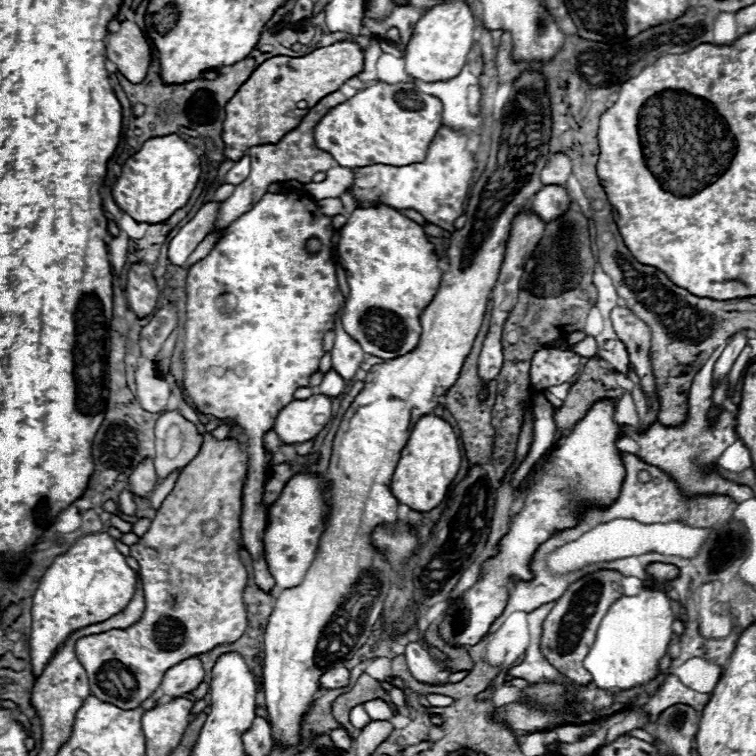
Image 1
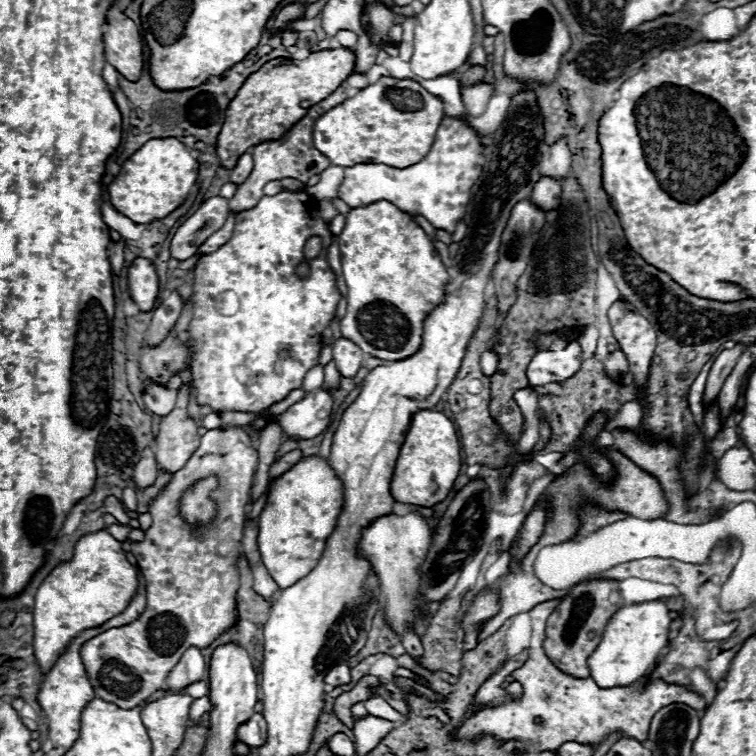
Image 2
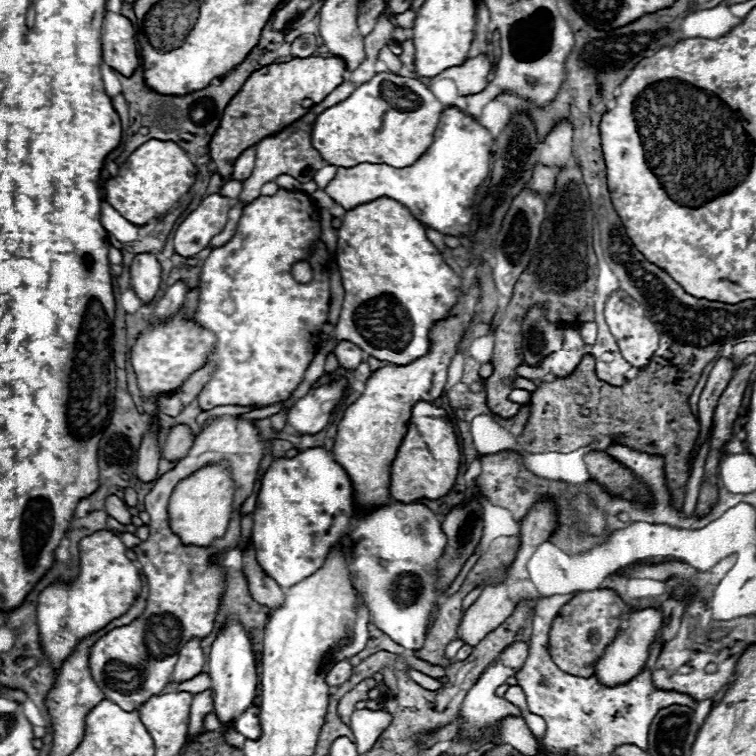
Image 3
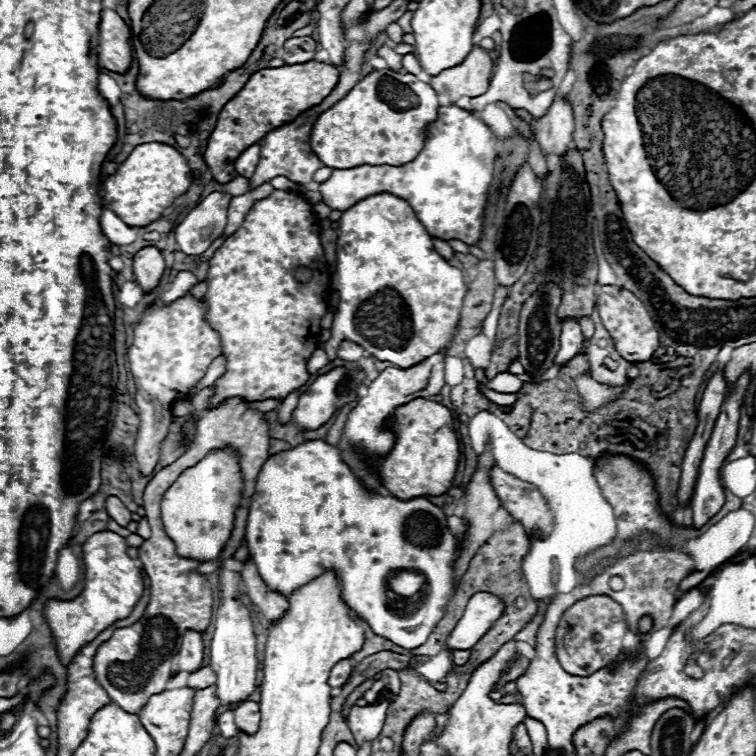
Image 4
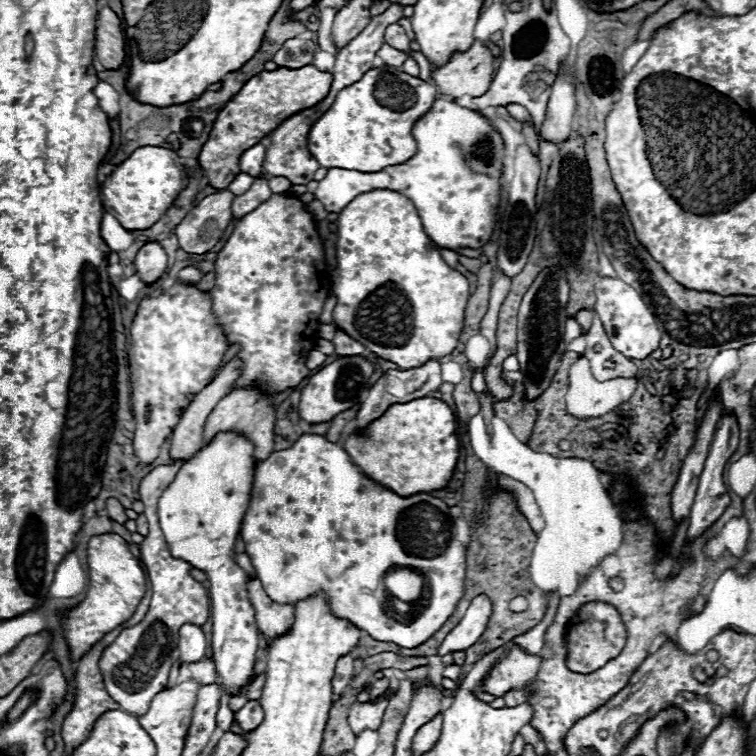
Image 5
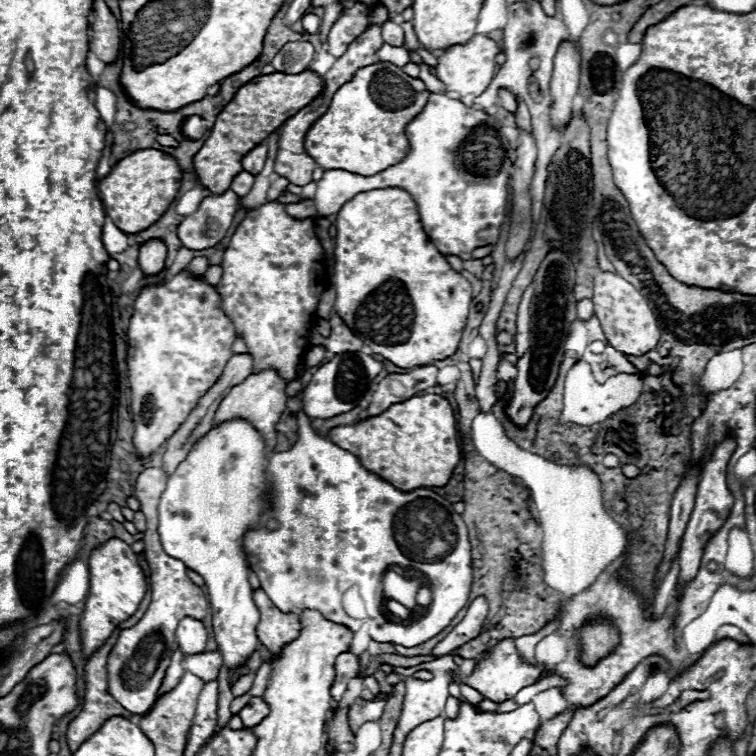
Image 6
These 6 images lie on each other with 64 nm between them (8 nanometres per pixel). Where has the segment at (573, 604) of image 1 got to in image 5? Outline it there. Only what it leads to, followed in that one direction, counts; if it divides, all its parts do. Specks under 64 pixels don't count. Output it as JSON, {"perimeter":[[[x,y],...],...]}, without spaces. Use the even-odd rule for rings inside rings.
{"perimeter":[[[588,602],[578,608],[564,630],[564,648],[566,648],[566,666],[572,672],[588,674],[602,668],[608,660],[616,658],[626,644],[626,626],[620,618],[620,612],[612,604]]]}

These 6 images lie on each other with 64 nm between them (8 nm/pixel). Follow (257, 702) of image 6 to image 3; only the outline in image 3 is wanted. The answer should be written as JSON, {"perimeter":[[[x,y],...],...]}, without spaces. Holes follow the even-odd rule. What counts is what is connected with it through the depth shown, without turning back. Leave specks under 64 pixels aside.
{"perimeter":[[[256,706],[248,708],[240,718],[236,718],[236,730],[248,738],[248,740],[258,740],[262,736],[262,724],[260,724],[260,710]]]}

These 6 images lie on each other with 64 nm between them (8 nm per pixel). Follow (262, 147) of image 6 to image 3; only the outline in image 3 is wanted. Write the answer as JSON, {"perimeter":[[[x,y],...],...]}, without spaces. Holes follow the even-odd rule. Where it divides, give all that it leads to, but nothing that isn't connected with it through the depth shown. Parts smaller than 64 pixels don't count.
{"perimeter":[[[252,146],[252,148],[244,150],[240,154],[240,158],[236,160],[234,172],[232,172],[232,180],[240,180],[240,182],[246,180],[252,174],[252,170],[254,170],[254,160],[256,160],[256,148]]]}

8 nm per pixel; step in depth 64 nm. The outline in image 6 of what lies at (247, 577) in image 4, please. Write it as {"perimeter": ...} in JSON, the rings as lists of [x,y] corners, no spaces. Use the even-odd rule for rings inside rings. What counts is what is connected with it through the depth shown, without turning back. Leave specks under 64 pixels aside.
{"perimeter":[[[262,588],[254,590],[254,604],[260,612],[260,620],[256,626],[260,642],[272,652],[278,654],[284,644],[292,642],[300,634],[300,620],[296,614],[280,612],[264,594]]]}

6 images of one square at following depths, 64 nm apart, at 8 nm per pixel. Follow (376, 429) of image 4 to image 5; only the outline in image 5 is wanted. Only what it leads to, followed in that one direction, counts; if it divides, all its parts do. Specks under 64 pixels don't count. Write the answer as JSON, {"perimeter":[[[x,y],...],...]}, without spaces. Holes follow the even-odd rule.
{"perimeter":[[[436,358],[428,360],[426,364],[422,364],[420,368],[410,368],[410,370],[386,370],[382,374],[382,378],[378,378],[374,382],[374,386],[368,392],[368,398],[360,404],[360,410],[356,412],[354,418],[354,430],[364,430],[370,422],[374,422],[376,418],[380,418],[392,404],[404,404],[410,402],[414,398],[422,398],[428,396],[430,392],[438,390],[442,384],[442,368],[440,362]]]}

